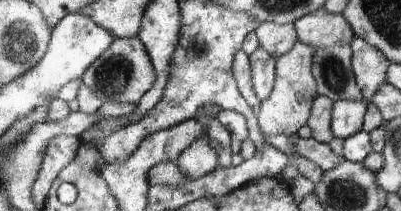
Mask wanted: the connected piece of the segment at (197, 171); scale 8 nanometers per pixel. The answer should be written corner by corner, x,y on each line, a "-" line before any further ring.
205,139
195,141
176,159
181,173
191,183
219,166
217,151

